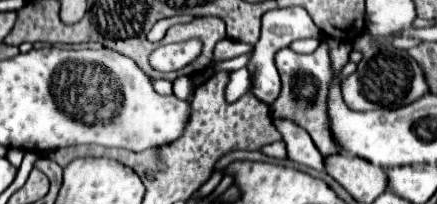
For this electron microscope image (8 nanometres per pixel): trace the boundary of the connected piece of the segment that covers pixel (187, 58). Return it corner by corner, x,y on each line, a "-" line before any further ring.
190,38
176,44
166,44
156,48
150,54
150,66
160,72
174,72
184,68
186,64
194,62
202,52
202,40

